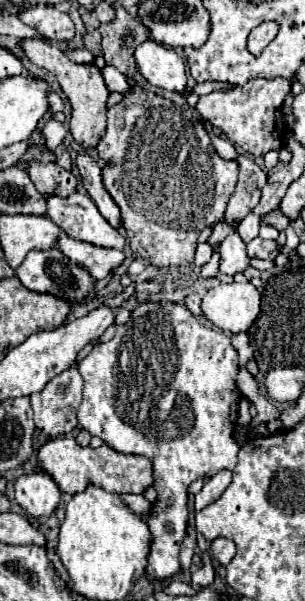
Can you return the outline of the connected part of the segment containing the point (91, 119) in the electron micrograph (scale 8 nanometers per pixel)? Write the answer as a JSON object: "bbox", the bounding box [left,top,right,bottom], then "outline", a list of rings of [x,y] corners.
{"bbox":[20,38,108,150],"outline":[[[26,38],[20,42],[26,56],[32,64],[46,68],[52,72],[62,86],[62,92],[68,96],[72,106],[72,118],[70,118],[70,132],[78,144],[82,144],[86,150],[92,150],[98,146],[100,138],[106,132],[106,100],[108,100],[108,88],[104,84],[102,72],[96,64],[76,64],[64,56],[64,52],[52,44],[46,38]]]}

